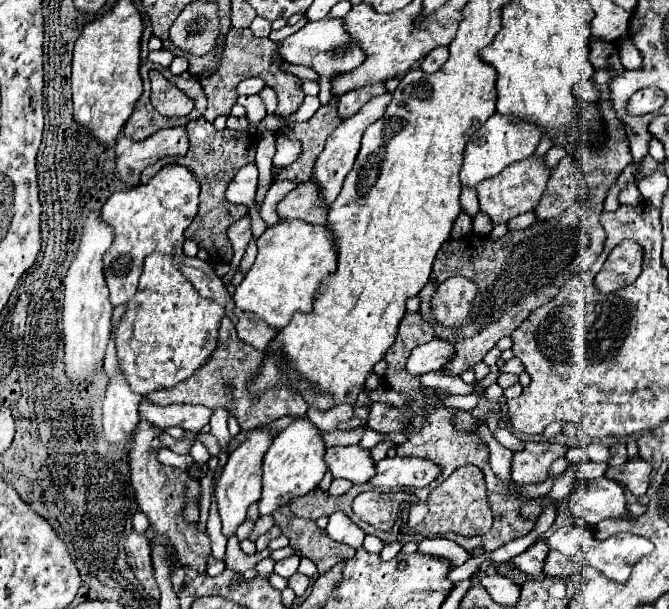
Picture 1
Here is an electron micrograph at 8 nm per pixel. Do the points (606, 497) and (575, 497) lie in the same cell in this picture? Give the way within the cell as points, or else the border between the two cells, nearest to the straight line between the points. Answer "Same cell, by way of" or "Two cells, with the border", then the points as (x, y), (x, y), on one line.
Same cell, by way of (591, 498)

